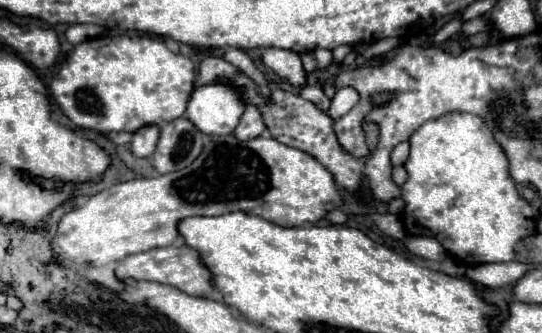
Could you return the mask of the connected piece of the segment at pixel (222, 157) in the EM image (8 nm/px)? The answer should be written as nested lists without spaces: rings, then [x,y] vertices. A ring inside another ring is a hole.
[[[233,134],[229,136],[211,136],[211,142],[203,148],[201,156],[187,166],[185,170],[177,170],[163,176],[153,178],[135,178],[123,184],[115,184],[109,190],[103,190],[89,200],[77,202],[77,206],[69,208],[57,222],[55,230],[55,246],[59,248],[59,264],[65,260],[73,264],[87,266],[105,266],[111,262],[119,262],[129,254],[147,252],[159,246],[171,246],[177,238],[177,226],[183,218],[189,216],[221,216],[229,212],[245,212],[269,220],[277,226],[293,228],[305,222],[319,222],[327,216],[327,212],[339,208],[343,204],[341,192],[335,186],[333,174],[329,174],[313,156],[285,146],[275,138],[253,138],[247,142],[237,140]]]

